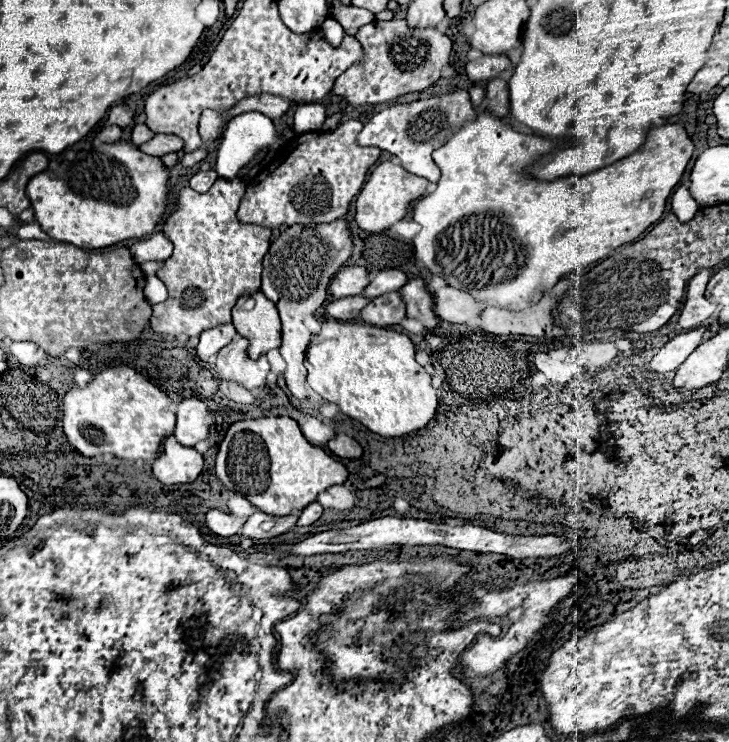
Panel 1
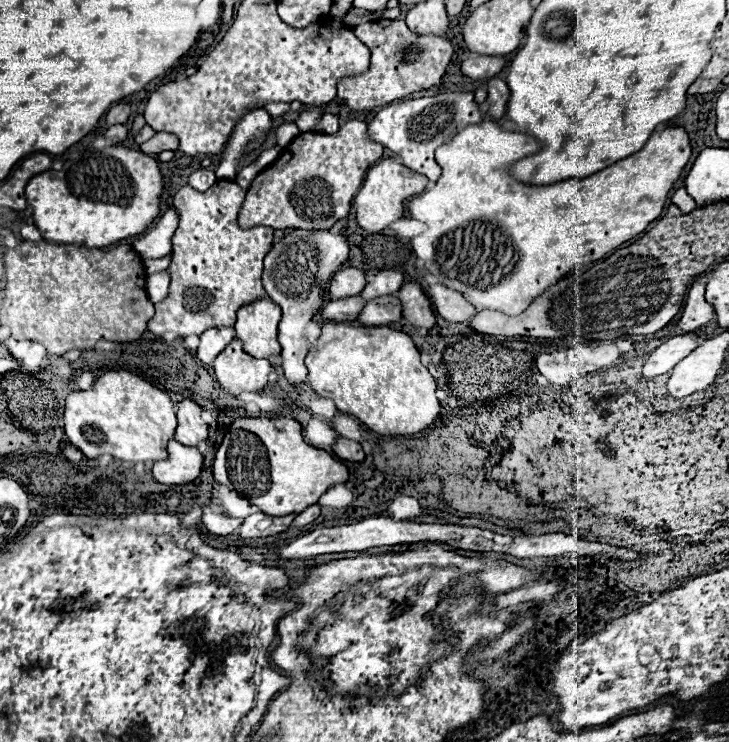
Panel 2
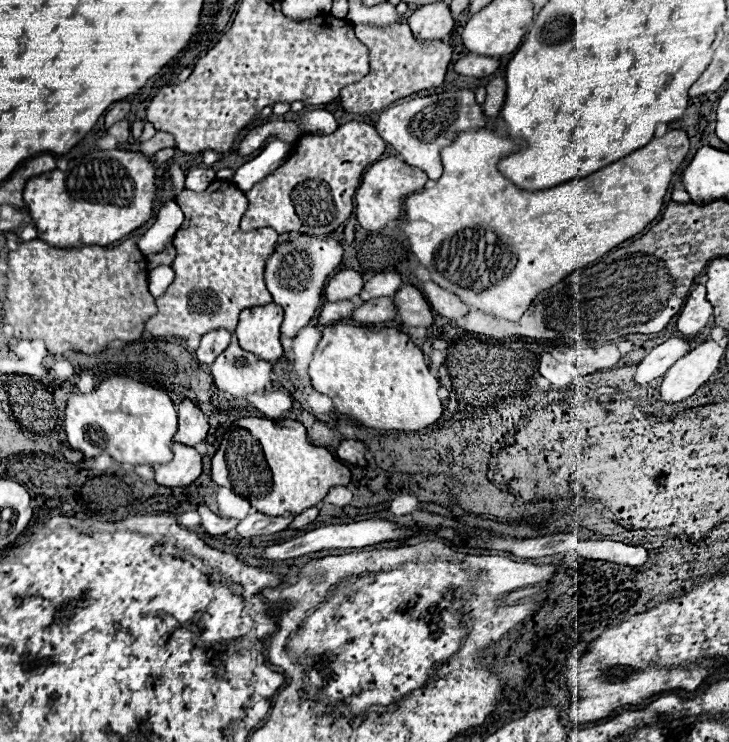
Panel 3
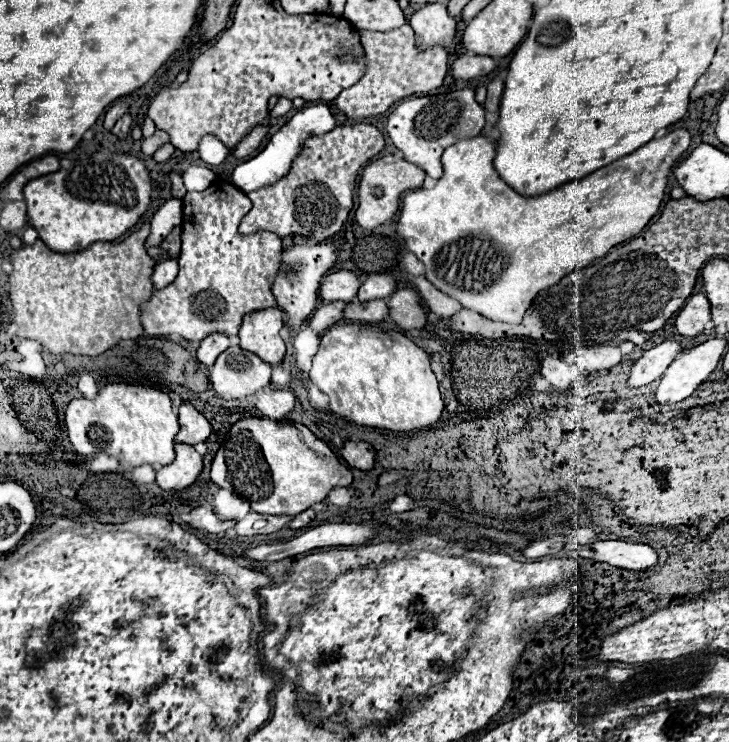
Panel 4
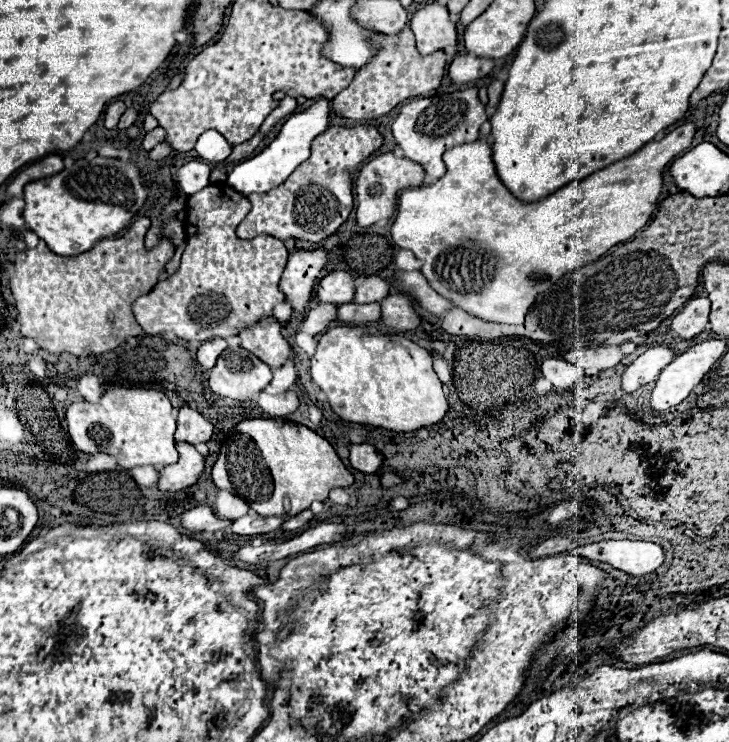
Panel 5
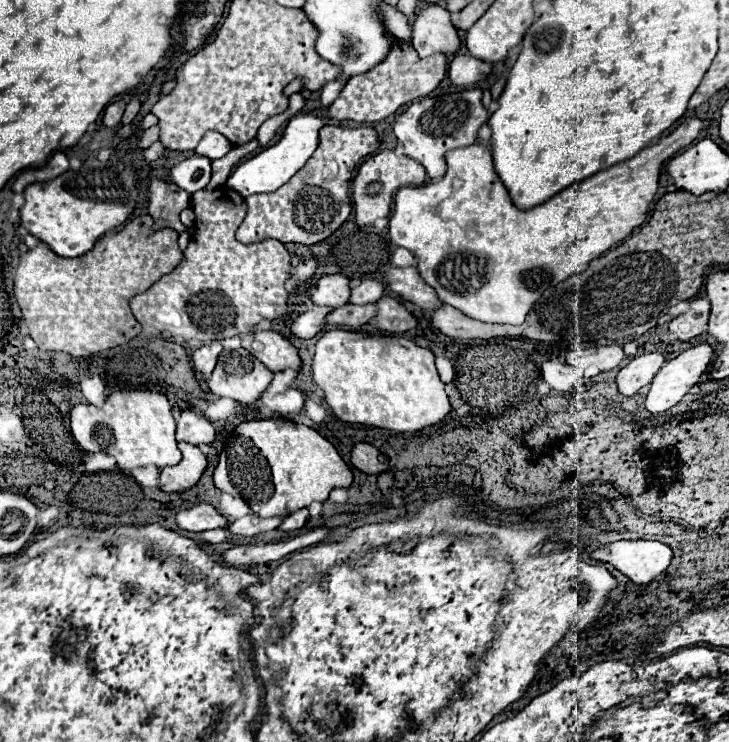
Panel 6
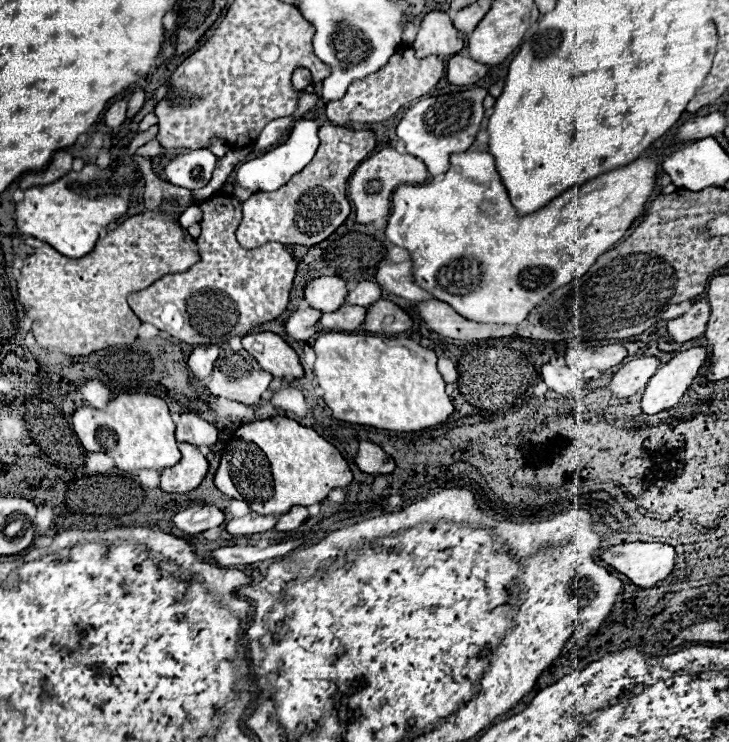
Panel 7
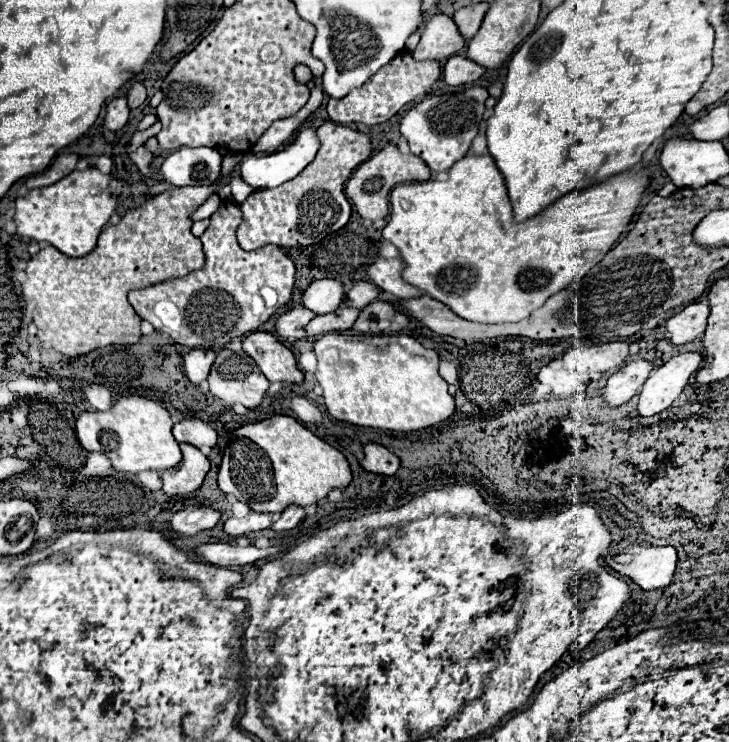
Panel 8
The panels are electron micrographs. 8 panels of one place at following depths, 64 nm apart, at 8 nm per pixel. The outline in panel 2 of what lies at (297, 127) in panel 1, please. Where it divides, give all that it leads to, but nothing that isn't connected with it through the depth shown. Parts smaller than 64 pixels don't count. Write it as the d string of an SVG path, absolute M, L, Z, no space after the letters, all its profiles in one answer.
M306 108L306 110L302 110L302 114L300 114L298 120L296 120L298 128L300 128L302 132L312 132L312 128L314 128L314 124L316 124L316 118L318 118L320 114L322 114L320 108Z

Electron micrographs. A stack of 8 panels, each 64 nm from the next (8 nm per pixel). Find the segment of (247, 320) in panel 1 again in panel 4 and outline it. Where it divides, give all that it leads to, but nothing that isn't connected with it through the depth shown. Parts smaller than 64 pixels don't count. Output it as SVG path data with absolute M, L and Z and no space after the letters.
M268 308L262 312L254 312L244 318L240 326L240 346L248 352L254 352L268 364L280 364L286 354L284 340L280 338L282 318L278 308Z

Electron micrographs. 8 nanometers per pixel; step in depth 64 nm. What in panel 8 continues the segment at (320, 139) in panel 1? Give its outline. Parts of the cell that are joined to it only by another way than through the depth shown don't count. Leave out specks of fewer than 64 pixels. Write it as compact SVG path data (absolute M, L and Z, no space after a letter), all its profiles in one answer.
M326 122L316 130L320 150L316 158L292 180L272 190L256 190L242 204L244 220L236 230L238 242L244 250L256 250L264 244L282 248L310 246L348 224L352 206L344 196L344 184L352 172L370 158L370 138L348 126Z

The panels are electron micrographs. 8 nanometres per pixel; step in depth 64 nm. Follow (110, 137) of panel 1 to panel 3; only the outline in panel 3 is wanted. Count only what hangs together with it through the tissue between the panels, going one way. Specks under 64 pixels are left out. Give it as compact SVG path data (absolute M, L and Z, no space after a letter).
M120 120L120 122L116 122L116 124L108 130L108 134L114 136L118 142L126 142L128 136L130 136L130 124L128 124L128 120Z

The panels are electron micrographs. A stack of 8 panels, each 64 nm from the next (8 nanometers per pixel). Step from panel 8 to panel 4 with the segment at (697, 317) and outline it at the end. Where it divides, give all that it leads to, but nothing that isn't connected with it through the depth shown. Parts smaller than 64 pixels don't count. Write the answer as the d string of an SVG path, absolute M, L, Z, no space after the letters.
M698 292L692 294L684 304L684 308L678 312L674 328L678 330L678 334L692 338L698 336L708 322L710 322L710 302L702 292Z

